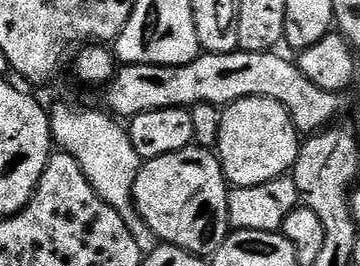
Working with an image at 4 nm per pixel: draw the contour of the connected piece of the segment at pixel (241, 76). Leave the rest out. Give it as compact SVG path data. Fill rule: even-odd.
M235 51L227 54L205 52L190 64L129 64L120 67L106 85L106 107L121 118L160 108L189 108L199 104L224 106L248 96L262 96L281 103L291 114L298 133L313 134L324 129L337 112L338 93L324 92L298 70L296 63L271 52Z

